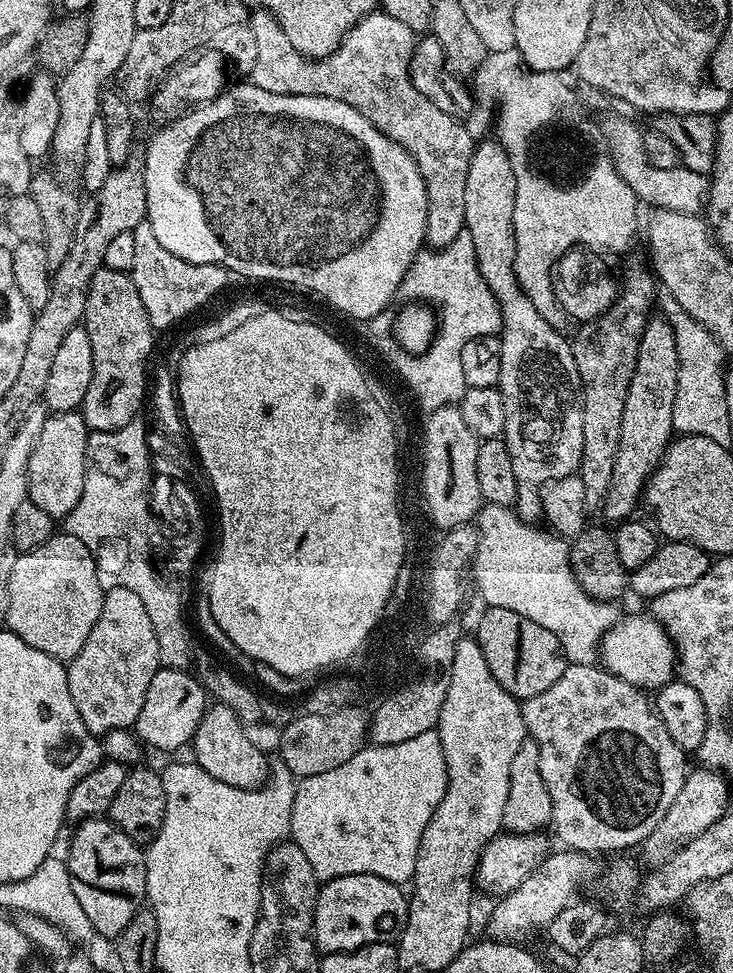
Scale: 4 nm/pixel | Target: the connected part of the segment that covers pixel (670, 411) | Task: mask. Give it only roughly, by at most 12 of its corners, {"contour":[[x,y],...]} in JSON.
{"contour":[[648,317],[602,513],[623,522],[673,439],[674,330]]}

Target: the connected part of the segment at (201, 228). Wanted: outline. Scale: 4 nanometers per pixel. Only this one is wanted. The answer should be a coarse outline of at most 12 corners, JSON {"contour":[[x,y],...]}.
{"contour":[[229,87],[144,148],[186,262],[353,321],[425,247],[411,154],[354,106]]}

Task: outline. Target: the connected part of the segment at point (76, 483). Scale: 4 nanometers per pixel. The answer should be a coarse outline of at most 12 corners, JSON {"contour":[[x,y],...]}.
{"contour":[[49,415],[28,467],[28,499],[54,518],[78,506],[90,429]]}

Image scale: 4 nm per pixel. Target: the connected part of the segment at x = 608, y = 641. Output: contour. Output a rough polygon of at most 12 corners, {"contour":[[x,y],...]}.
{"contour":[[644,616],[617,620],[599,663],[641,690],[678,672],[663,628]]}

